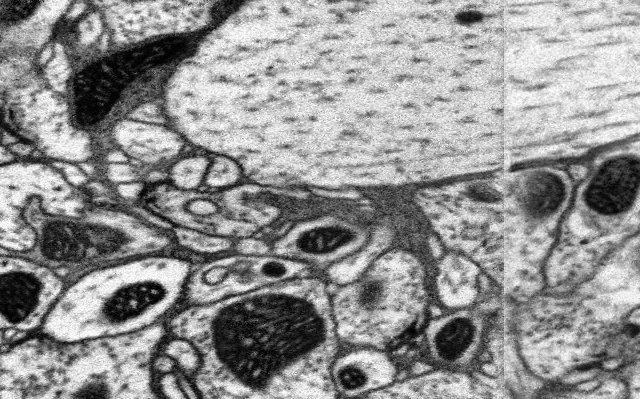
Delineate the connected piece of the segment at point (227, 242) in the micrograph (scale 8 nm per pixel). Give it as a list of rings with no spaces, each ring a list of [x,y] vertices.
[[[174,226],[169,233],[173,238],[173,244],[202,255],[225,252],[235,244],[235,239],[231,237],[208,236],[179,226]]]

